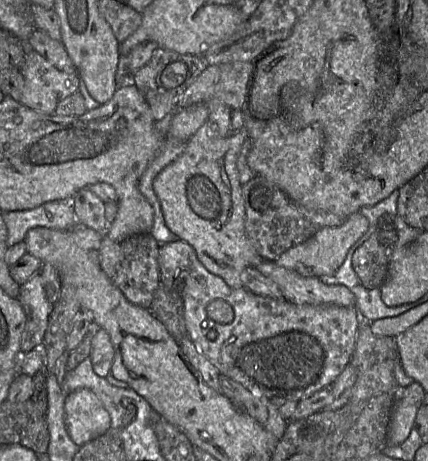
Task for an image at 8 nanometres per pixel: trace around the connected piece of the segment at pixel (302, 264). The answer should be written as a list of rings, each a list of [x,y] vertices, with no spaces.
[[[356,212],[338,227],[325,227],[305,242],[282,253],[274,262],[276,265],[305,277],[321,277],[333,274],[344,262],[349,249],[368,230],[368,220]]]

